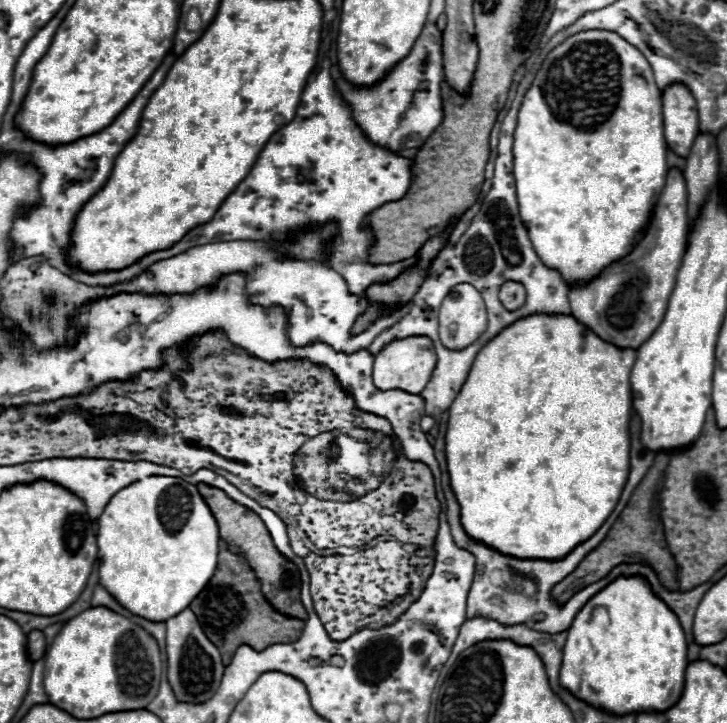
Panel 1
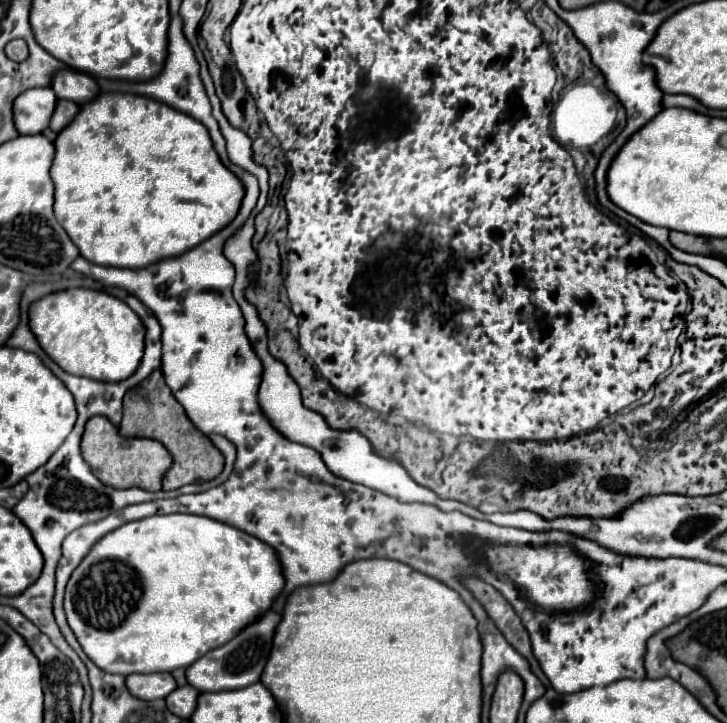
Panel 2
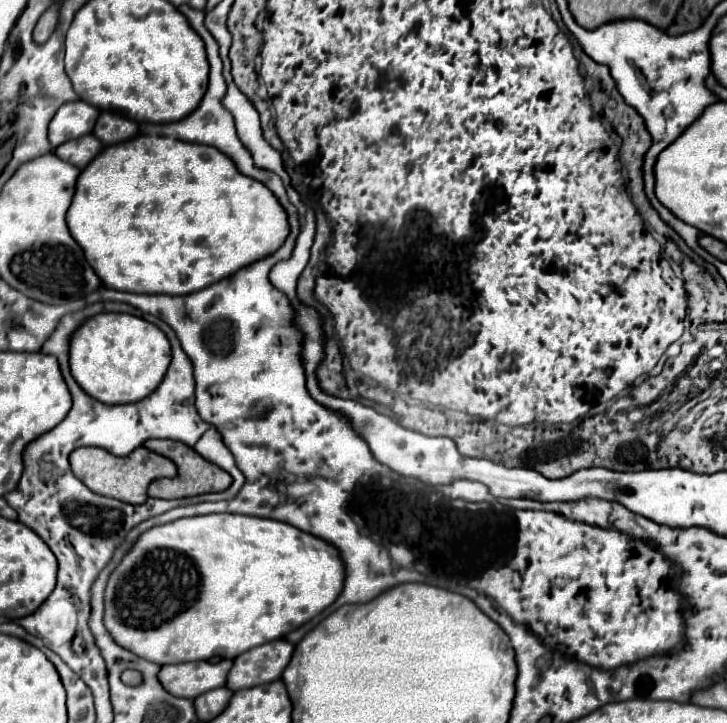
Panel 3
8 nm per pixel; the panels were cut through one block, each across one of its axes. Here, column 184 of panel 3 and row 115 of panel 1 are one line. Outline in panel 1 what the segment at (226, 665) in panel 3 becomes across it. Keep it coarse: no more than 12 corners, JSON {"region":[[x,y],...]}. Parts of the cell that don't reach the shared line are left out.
{"region":[[676,82],[662,90],[664,136],[680,158],[700,132],[696,100]]}

